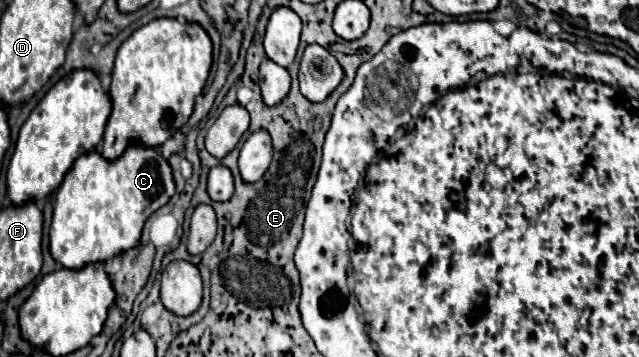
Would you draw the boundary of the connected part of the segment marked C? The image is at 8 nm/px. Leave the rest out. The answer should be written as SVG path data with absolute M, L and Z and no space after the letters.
M128 144L122 156L106 160L100 152L92 150L82 154L64 176L54 198L54 218L50 228L50 252L52 258L64 268L82 268L90 262L104 262L138 244L142 226L152 212L162 208L176 192L172 168L158 148Z

